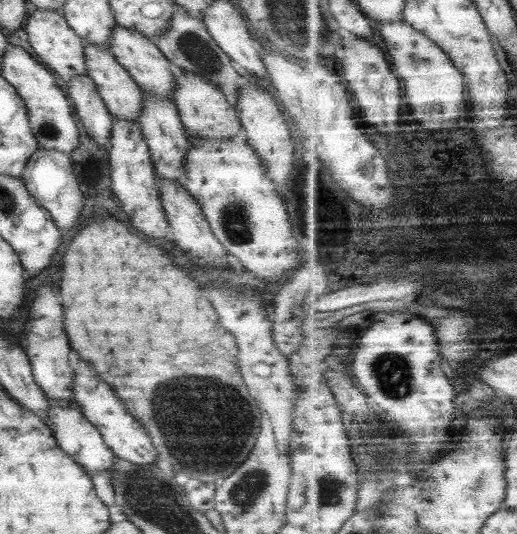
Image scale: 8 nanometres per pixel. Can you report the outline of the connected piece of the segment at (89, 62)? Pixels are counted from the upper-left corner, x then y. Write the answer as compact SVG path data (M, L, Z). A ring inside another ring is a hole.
M86 44L84 47L86 72L95 84L101 99L113 118L133 120L138 122L138 117L143 109L144 91L134 82L128 71L109 52L108 46L94 46Z

